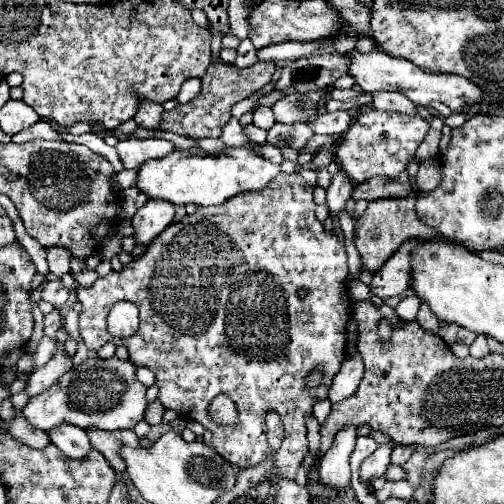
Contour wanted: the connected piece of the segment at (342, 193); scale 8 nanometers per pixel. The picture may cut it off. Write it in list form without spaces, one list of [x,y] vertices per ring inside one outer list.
[[[338,172],[334,178],[332,178],[332,182],[330,182],[330,186],[328,186],[328,198],[326,198],[326,206],[338,216],[344,208],[346,208],[346,202],[350,200],[350,196],[352,196],[352,182],[346,178],[346,174],[344,172]]]

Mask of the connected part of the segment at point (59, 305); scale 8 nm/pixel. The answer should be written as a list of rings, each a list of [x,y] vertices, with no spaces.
[[[50,280],[42,288],[42,300],[50,302],[56,310],[62,310],[66,306],[68,296],[70,296],[70,292],[68,292],[68,288],[62,286],[60,280]]]

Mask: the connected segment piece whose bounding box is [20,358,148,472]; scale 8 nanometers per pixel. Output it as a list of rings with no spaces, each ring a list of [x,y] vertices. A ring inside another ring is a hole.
[[[90,358],[74,366],[70,372],[66,372],[52,388],[32,396],[28,404],[20,410],[20,414],[34,428],[40,428],[40,430],[54,428],[56,424],[62,424],[62,422],[86,428],[92,448],[102,452],[114,470],[122,472],[124,460],[120,456],[120,448],[140,446],[140,438],[132,432],[132,428],[136,426],[136,422],[144,418],[144,408],[148,404],[144,394],[146,394],[146,386],[136,380],[134,364],[118,358],[112,358],[112,360]],[[96,428],[106,428],[106,430],[96,430]]]

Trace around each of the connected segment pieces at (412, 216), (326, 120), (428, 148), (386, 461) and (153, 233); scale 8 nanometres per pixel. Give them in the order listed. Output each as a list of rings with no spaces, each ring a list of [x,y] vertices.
[[[410,194],[408,198],[396,198],[396,200],[394,198],[376,200],[376,202],[370,202],[364,216],[356,220],[354,244],[360,252],[364,268],[370,274],[376,274],[380,266],[384,266],[388,258],[396,252],[396,248],[400,248],[412,236],[422,238],[422,240],[444,240],[442,236],[436,236],[436,232],[432,232],[432,228],[428,228],[422,220],[418,220],[414,202],[416,202],[416,194]]]
[[[346,110],[338,112],[324,112],[318,116],[318,120],[312,124],[314,134],[326,134],[326,136],[340,136],[348,130],[350,126],[350,114]]]
[[[434,116],[430,124],[432,124],[432,126],[430,126],[426,138],[422,140],[422,144],[420,144],[418,150],[416,150],[416,156],[414,156],[416,162],[430,160],[430,158],[436,158],[436,156],[438,156],[438,142],[440,142],[440,134],[442,134],[444,122],[442,122],[438,116]]]
[[[380,444],[378,450],[362,462],[362,466],[360,466],[360,482],[364,486],[372,486],[372,482],[376,478],[384,476],[386,468],[390,466],[390,452],[392,452],[390,444]]]
[[[148,200],[132,218],[134,240],[148,246],[174,220],[174,206],[166,200]]]

